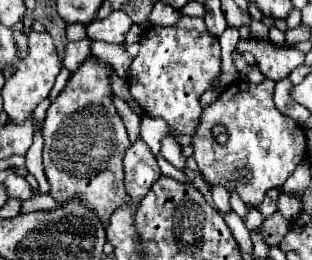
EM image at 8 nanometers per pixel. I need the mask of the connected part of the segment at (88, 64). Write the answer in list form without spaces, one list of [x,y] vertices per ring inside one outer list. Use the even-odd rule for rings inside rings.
[[[95,55],[83,61],[79,69],[69,77],[65,89],[47,109],[47,119],[43,125],[43,139],[45,139],[43,167],[45,167],[47,181],[51,185],[51,197],[57,203],[63,203],[71,197],[79,197],[101,217],[101,221],[105,221],[105,227],[109,223],[111,213],[117,207],[125,205],[125,201],[129,199],[123,187],[123,155],[131,147],[131,143],[127,137],[127,129],[113,103],[113,89],[111,89],[111,77],[109,77],[111,71],[113,67]]]

